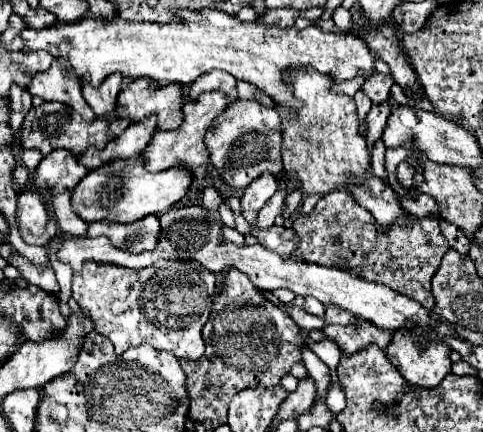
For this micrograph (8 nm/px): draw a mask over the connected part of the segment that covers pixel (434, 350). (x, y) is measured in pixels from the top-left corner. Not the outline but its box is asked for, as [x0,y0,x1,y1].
[386,329,452,389]

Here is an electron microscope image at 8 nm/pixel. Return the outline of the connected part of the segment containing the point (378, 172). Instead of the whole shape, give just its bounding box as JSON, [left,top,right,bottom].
[371,140,388,183]

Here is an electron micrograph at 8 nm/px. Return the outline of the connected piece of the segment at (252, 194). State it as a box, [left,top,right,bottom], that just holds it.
[240,173,278,225]

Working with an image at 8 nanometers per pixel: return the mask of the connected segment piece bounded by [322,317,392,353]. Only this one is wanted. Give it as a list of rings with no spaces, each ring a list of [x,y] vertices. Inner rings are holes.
[[[356,317],[354,325],[330,325],[322,329],[328,337],[338,339],[338,345],[344,353],[356,353],[358,349],[374,343],[380,347],[388,347],[388,341],[392,341],[392,329],[376,329],[376,325],[364,321],[362,317]]]

